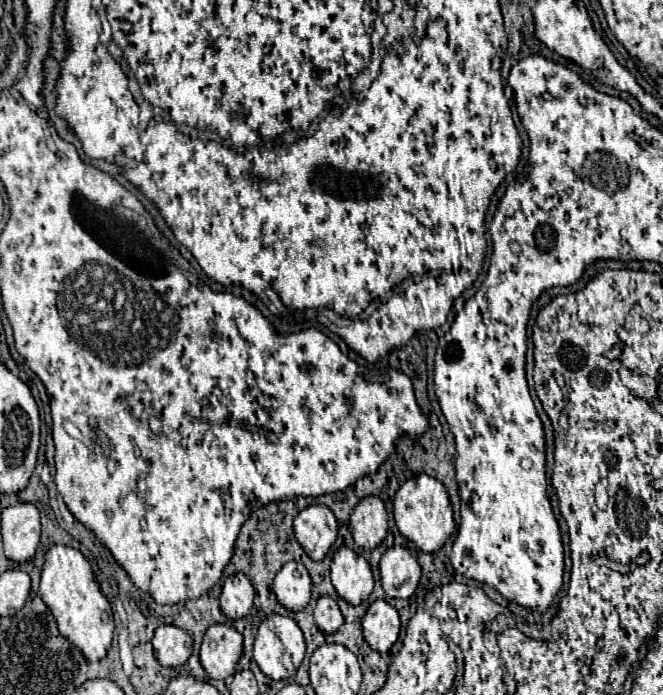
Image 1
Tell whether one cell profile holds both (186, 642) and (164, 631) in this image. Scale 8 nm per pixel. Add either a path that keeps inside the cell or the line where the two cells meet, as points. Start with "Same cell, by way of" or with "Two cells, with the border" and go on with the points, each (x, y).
Same cell, by way of (177, 633)

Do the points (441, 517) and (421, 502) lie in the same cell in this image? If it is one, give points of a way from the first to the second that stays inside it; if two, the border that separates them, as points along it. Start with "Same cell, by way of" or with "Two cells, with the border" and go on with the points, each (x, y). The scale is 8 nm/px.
Same cell, by way of (425, 521)

